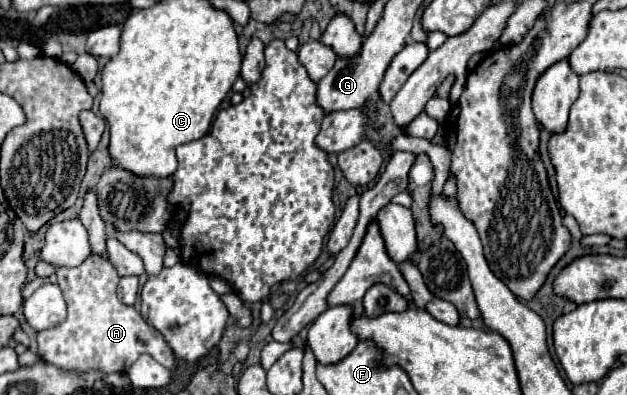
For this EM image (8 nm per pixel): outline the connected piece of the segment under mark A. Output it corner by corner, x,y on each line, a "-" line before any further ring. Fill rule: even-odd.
91,254
81,266
57,268
57,278
69,312
65,322
37,334
39,356
43,360
65,370
97,370
105,374
125,372
141,354
151,354
169,370
179,364
161,332
149,326
133,306
119,302
115,294
119,274
109,260

